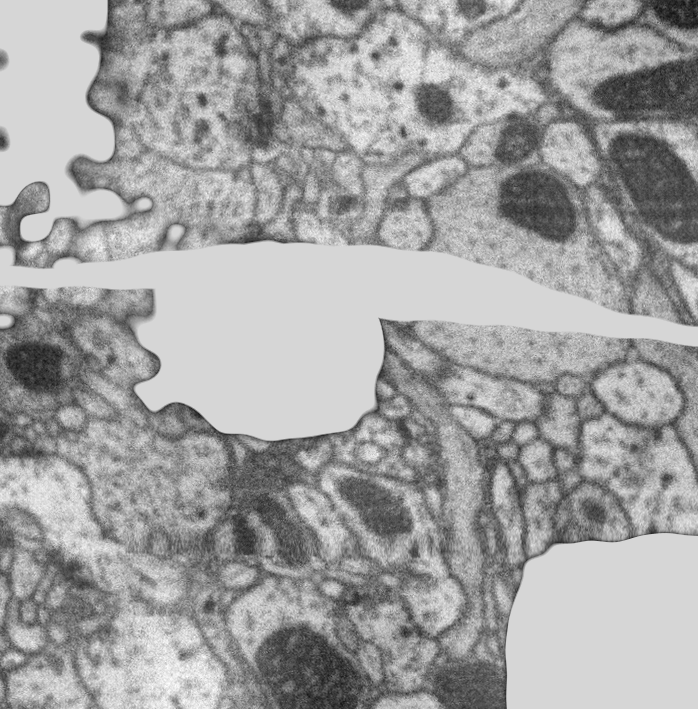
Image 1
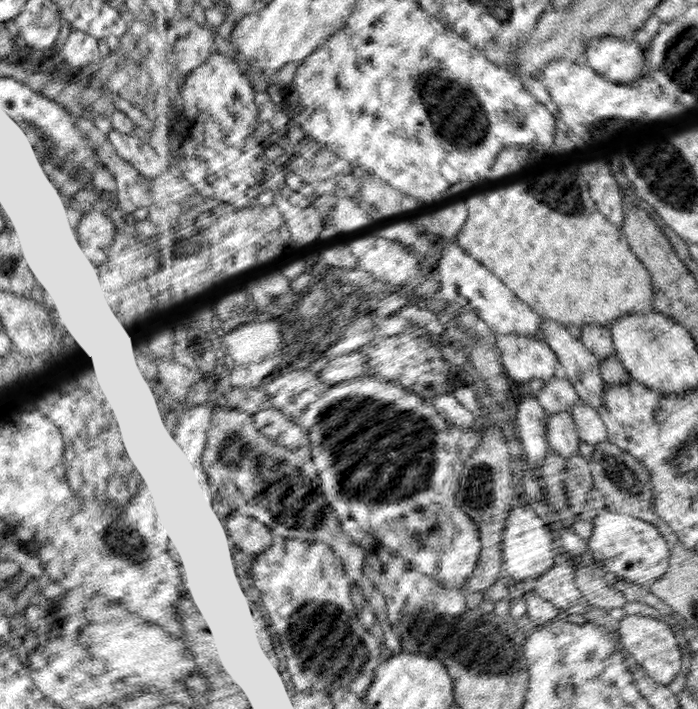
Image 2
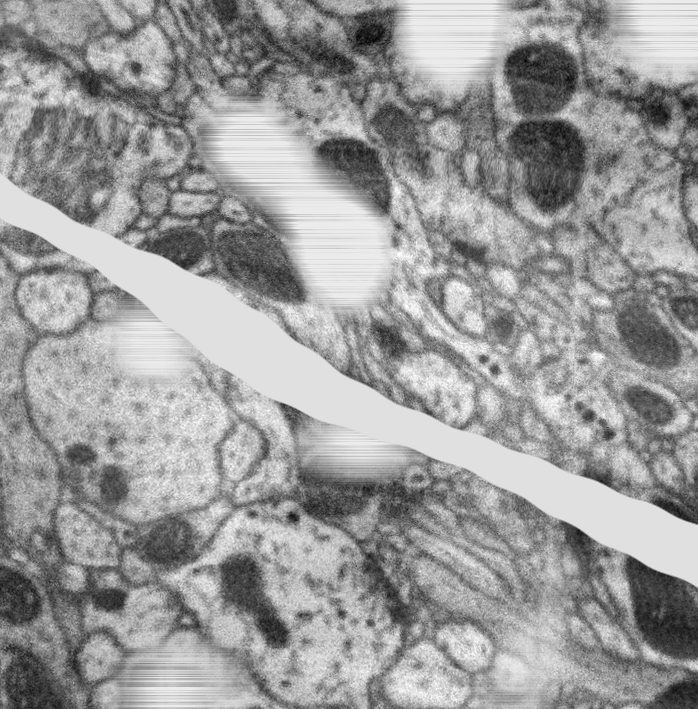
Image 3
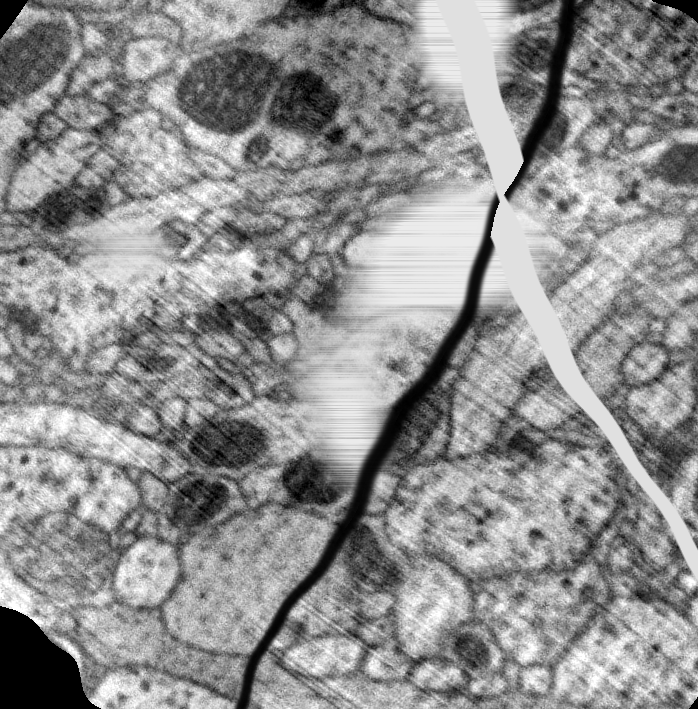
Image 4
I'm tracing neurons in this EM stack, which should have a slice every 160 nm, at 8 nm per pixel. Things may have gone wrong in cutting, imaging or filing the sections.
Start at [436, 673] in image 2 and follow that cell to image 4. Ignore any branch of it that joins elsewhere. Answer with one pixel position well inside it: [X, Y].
[48, 172]

